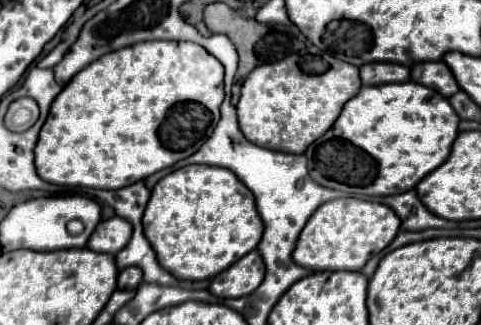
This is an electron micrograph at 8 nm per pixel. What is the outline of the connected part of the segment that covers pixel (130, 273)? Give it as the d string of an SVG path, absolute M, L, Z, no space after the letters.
M127 267L123 271L119 271L119 279L117 279L117 289L137 289L143 281L143 273L137 267Z

